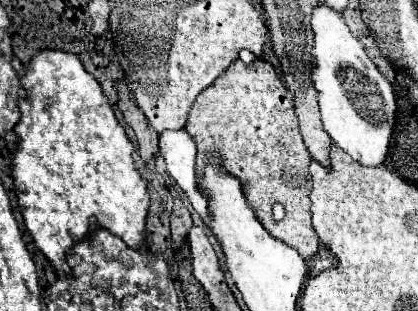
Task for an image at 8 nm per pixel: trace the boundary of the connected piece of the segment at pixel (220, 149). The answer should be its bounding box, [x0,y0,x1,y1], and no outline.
[186,59,318,261]

